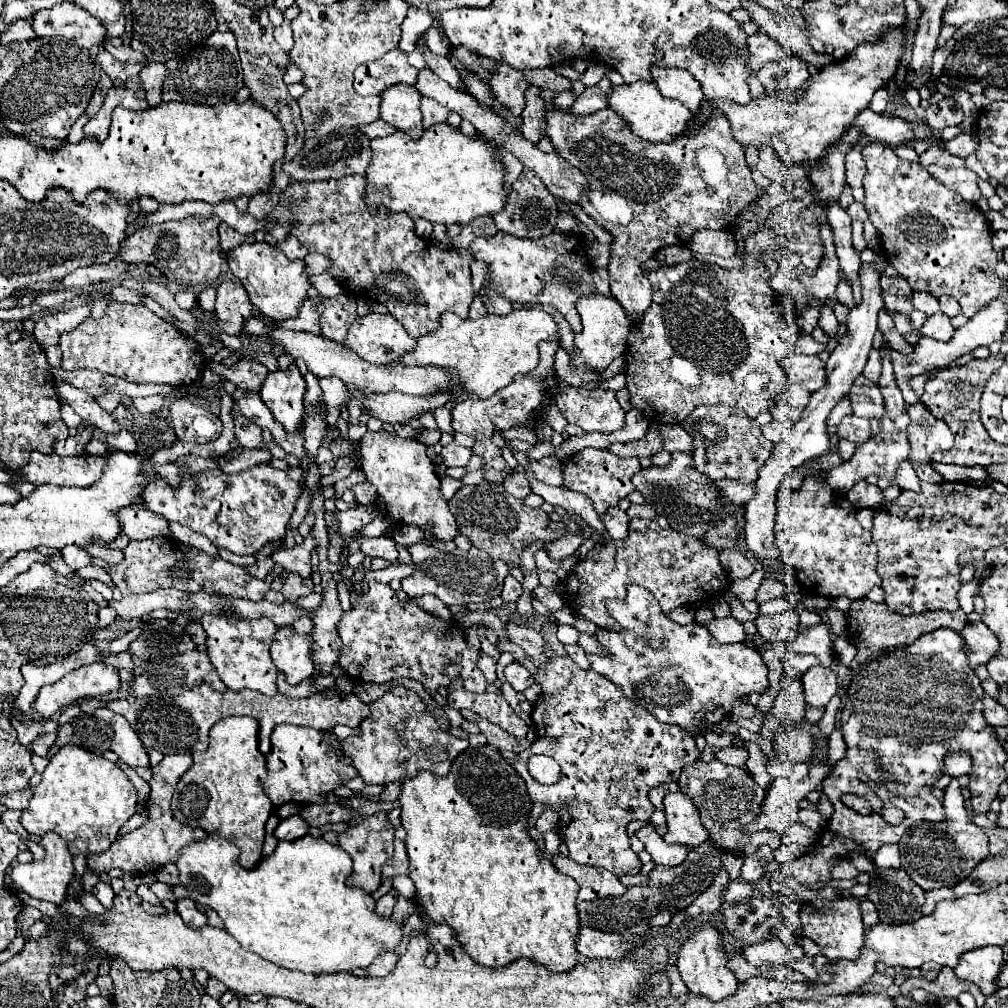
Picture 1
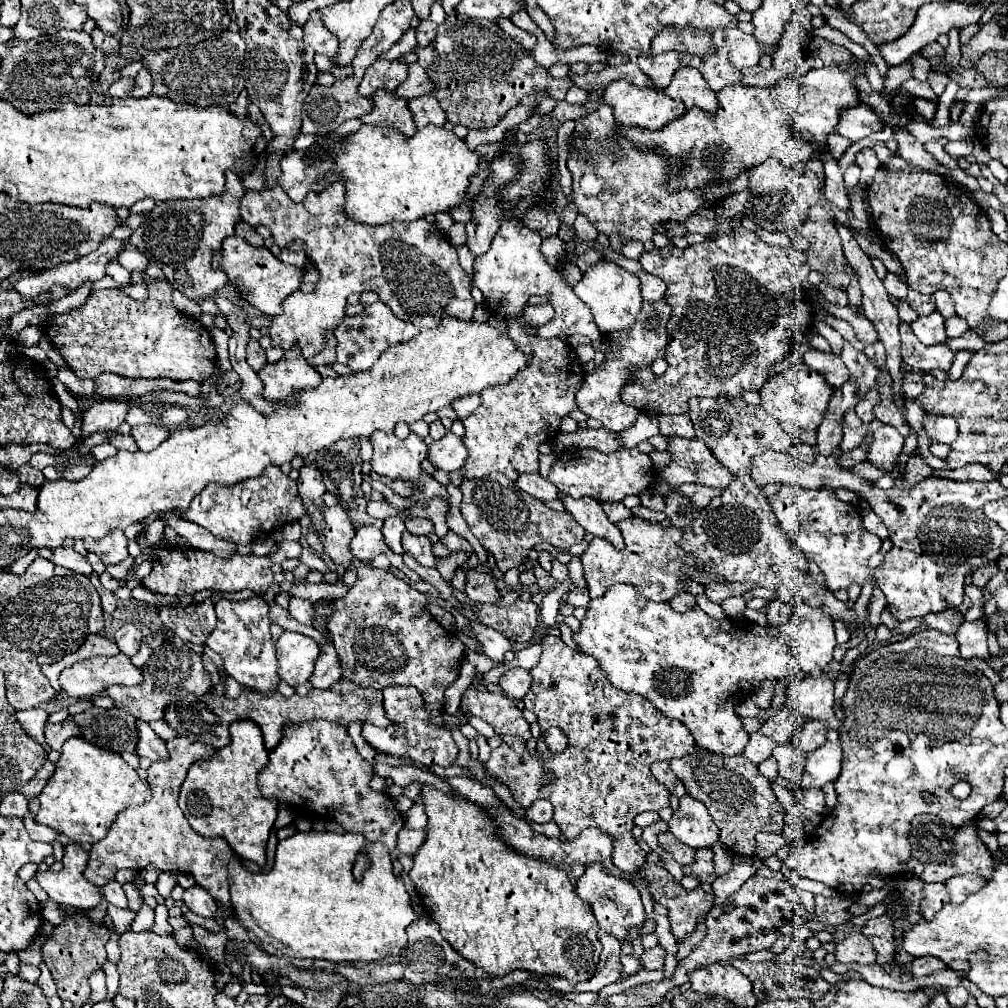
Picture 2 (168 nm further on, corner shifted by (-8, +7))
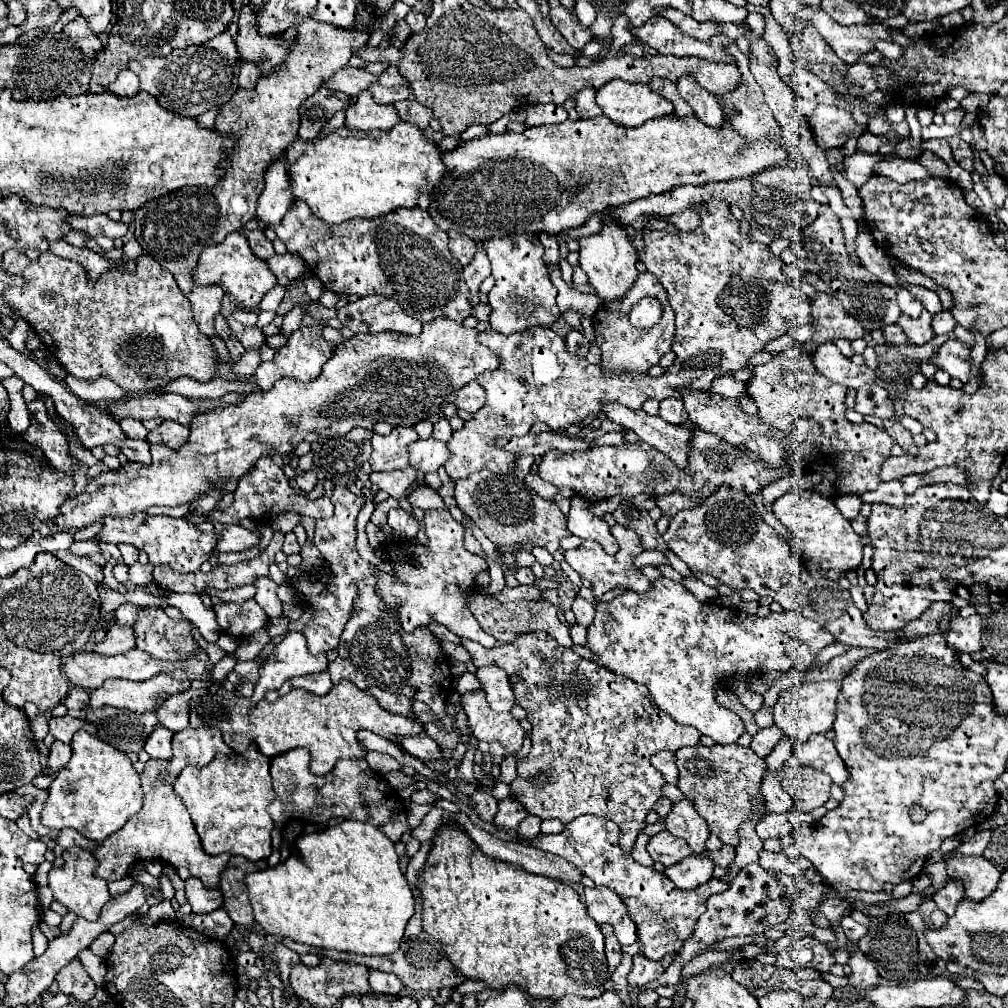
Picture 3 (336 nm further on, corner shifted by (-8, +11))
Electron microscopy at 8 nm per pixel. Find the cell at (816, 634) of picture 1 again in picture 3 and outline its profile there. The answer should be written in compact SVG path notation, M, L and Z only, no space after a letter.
M661 578L653 582L651 590L645 594L625 590L611 602L597 602L595 620L591 622L591 626L587 626L585 648L595 654L595 662L599 666L607 668L613 674L627 676L639 684L645 684L653 702L675 722L693 726L703 736L713 738L715 744L725 746L735 744L745 734L745 728L735 712L727 710L715 700L715 688L719 684L727 682L729 678L765 674L771 670L785 672L795 668L806 671L814 664L819 652L833 642L835 638L831 636L831 632L827 632L815 620L801 616L799 612L781 610L771 612L767 618L759 618L741 612L739 608L729 608L717 602L701 602L683 584Z

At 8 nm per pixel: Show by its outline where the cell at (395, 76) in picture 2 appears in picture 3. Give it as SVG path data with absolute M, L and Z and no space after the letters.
M345 66L343 70L337 72L337 76L333 76L331 80L327 80L323 86L327 86L329 90L345 92L347 96L355 98L357 94L361 94L363 90L367 90L369 84L373 84L373 80L377 80L377 76L371 74L371 72L367 72L365 68Z

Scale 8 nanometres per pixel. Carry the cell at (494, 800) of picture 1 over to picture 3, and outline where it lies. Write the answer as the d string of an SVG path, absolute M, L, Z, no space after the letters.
M445 820L445 824L441 824L441 828L437 830L435 838L431 840L431 850L421 874L421 896L423 896L423 930L429 932L433 938L437 938L443 944L443 950L447 952L449 960L453 962L453 966L471 980L483 980L487 982L491 988L503 988L505 984L517 984L519 988L523 988L525 992L529 992L529 996L533 998L563 998L565 994L575 994L575 996L583 996L583 998L595 998L603 992L603 984L607 980L607 960L605 960L605 952L603 952L603 934L597 926L597 922L593 922L587 916L585 904L579 900L579 894L565 882L561 880L553 880L553 878L545 878L545 876L537 876L537 874L529 874L523 868L517 868L515 864L505 864L501 860L489 858L485 856L477 844L473 844L471 836L453 820Z

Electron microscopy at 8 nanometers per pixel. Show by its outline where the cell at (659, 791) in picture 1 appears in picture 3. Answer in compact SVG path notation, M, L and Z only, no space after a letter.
M661 751L651 756L651 764L665 776L669 784L677 784L677 766L673 752Z

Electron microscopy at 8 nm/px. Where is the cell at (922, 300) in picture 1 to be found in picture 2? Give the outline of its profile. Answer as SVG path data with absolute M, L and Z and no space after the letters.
M909 290L905 300L907 300L907 304L909 304L909 306L911 306L911 308L913 308L917 314L931 314L931 312L935 312L931 296L919 294L917 290Z

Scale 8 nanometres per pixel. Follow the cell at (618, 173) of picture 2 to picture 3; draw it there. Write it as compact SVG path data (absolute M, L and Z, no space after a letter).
M585 88L575 96L575 100L577 100L575 110L577 110L579 118L595 118L595 116L603 114L601 106L595 102L595 92L597 90L593 90L593 88Z

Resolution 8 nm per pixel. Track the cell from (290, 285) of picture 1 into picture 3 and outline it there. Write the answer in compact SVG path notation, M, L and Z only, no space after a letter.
M233 232L225 236L221 244L205 248L199 256L199 264L195 268L193 278L197 280L197 284L219 284L239 306L247 310L257 310L263 296L273 286L277 286L277 278L273 278L273 272L269 272L267 262L253 254L247 244L247 238L241 232Z

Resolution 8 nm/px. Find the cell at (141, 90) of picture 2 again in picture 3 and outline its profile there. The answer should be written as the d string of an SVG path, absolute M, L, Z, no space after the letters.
M121 70L109 90L117 96L135 96L139 92L139 76L131 70Z

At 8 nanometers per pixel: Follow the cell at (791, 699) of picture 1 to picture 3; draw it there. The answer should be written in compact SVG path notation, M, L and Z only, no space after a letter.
M773 724L773 726L769 726L769 728L761 728L761 730L753 736L753 742L751 742L749 746L751 746L751 750L753 750L757 756L765 758L765 756L771 754L771 750L775 748L775 744L777 744L779 740L781 740L781 730L775 728L775 724Z

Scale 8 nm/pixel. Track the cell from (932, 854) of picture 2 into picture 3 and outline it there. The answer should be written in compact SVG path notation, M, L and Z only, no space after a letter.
M955 854L949 860L945 860L945 866L947 866L947 876L963 880L965 896L975 902L987 898L997 888L1001 876L999 868L995 868L983 856Z

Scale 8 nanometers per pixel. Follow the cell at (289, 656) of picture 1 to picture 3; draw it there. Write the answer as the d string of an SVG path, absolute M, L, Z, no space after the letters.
M289 632L279 642L279 646L275 646L275 650L269 654L265 668L259 670L261 678L255 684L255 694L251 696L251 702L257 704L259 700L263 700L267 690L281 688L283 682L295 676L321 672L325 668L327 668L325 652L311 654L303 632Z

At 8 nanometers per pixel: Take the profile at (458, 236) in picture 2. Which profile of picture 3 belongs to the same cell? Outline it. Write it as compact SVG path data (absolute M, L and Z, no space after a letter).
M447 232L449 234L449 250L451 254L463 264L467 266L471 260L473 260L473 254L475 254L475 242L461 234L461 232Z

